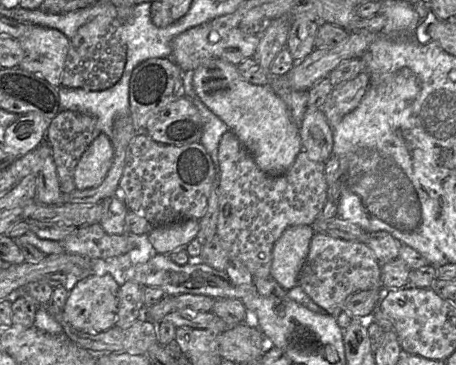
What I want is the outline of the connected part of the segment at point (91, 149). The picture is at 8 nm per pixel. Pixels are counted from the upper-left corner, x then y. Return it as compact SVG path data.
M101 133L81 156L74 174L75 188L85 190L99 185L113 161L114 148L110 138Z

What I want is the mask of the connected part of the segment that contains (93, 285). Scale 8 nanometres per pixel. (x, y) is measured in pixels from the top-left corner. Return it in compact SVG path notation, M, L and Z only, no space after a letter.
M90 275L79 281L72 281L64 308L63 317L73 328L88 334L98 334L115 325L119 302L119 284L109 275Z

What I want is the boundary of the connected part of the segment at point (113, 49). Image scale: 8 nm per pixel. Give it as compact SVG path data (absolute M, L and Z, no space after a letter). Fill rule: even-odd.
M99 15L81 26L70 39L62 73L62 87L102 91L115 85L126 64L126 44L121 37L122 21L117 17Z

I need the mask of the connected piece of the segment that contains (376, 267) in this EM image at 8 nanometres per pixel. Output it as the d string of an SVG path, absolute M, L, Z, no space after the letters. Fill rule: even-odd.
M314 233L299 274L298 284L315 304L335 317L336 312L351 294L383 288L380 269L381 264L364 243Z

